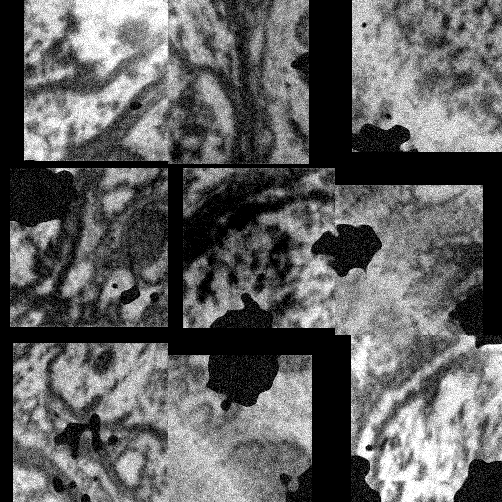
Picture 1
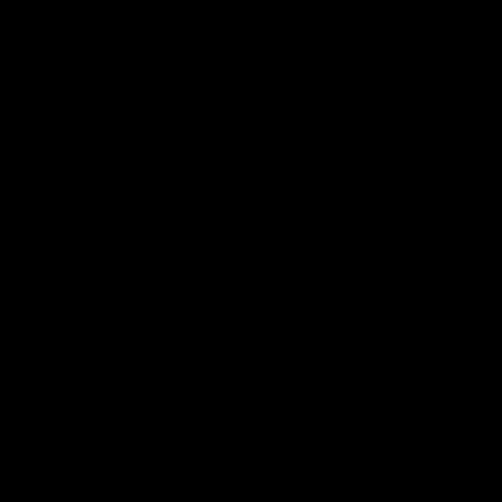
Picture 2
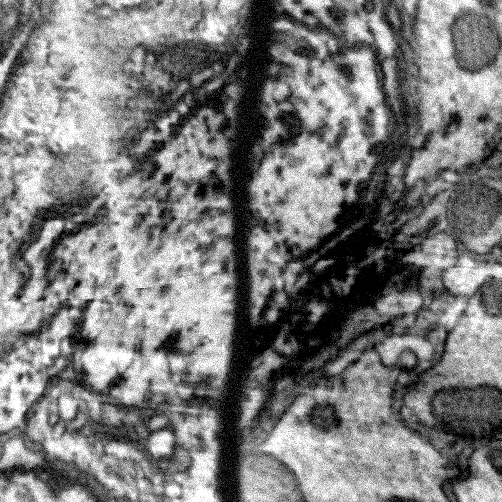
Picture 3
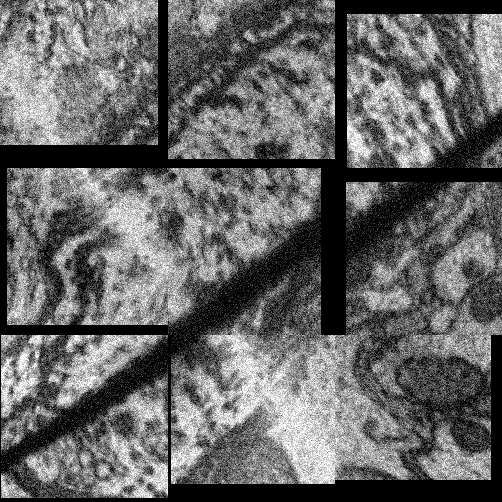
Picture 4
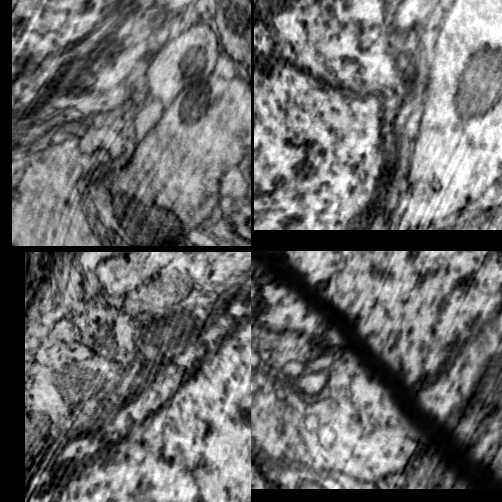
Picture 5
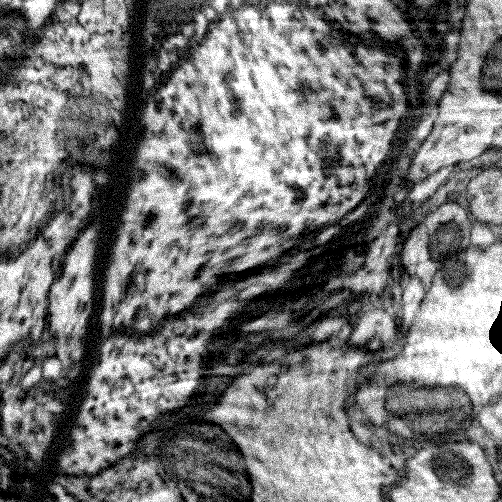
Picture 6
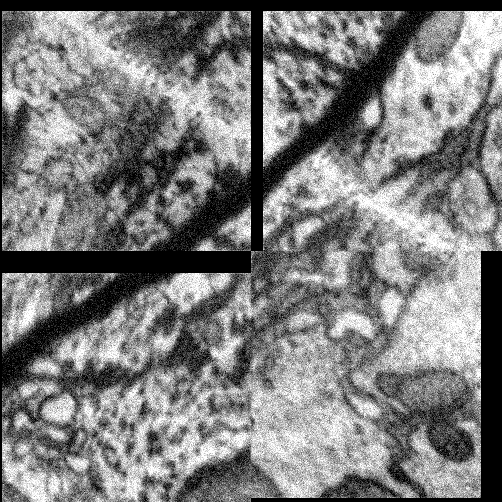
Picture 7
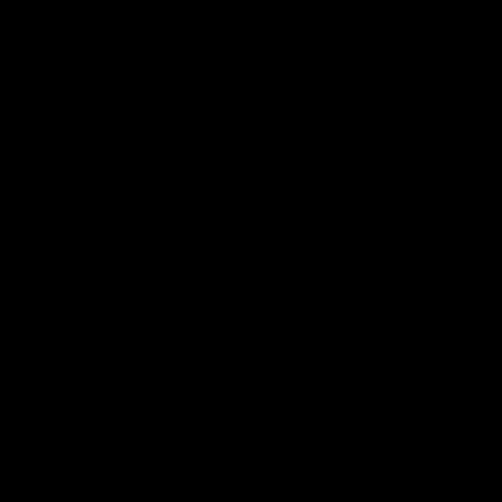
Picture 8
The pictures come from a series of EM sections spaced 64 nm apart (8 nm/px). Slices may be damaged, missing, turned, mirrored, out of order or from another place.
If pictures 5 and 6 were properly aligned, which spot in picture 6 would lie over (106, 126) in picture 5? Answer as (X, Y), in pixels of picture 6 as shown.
(377, 305)

